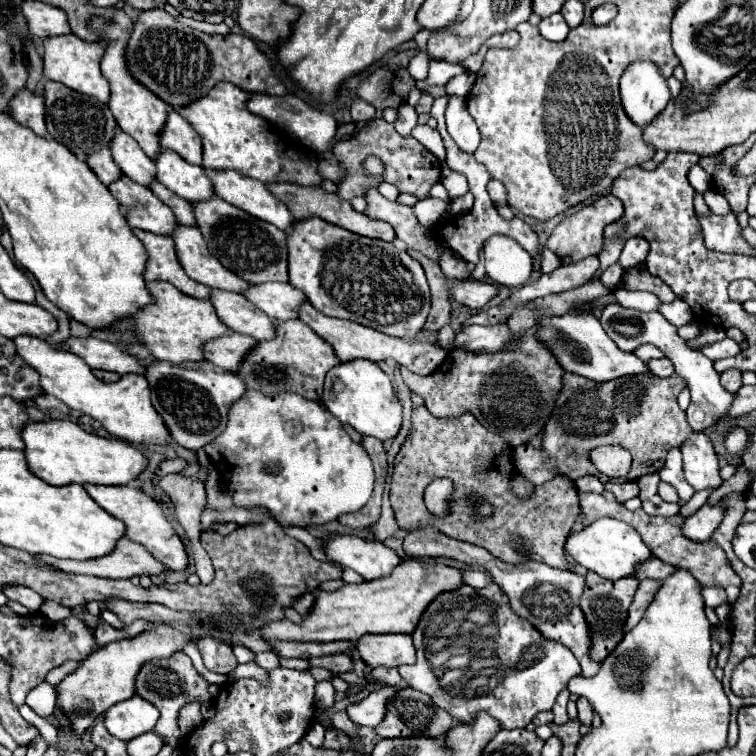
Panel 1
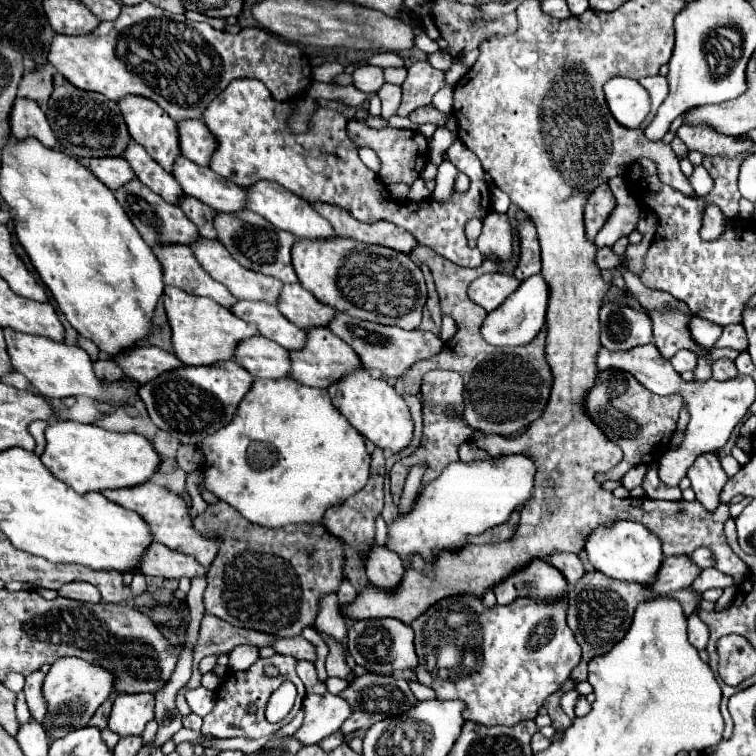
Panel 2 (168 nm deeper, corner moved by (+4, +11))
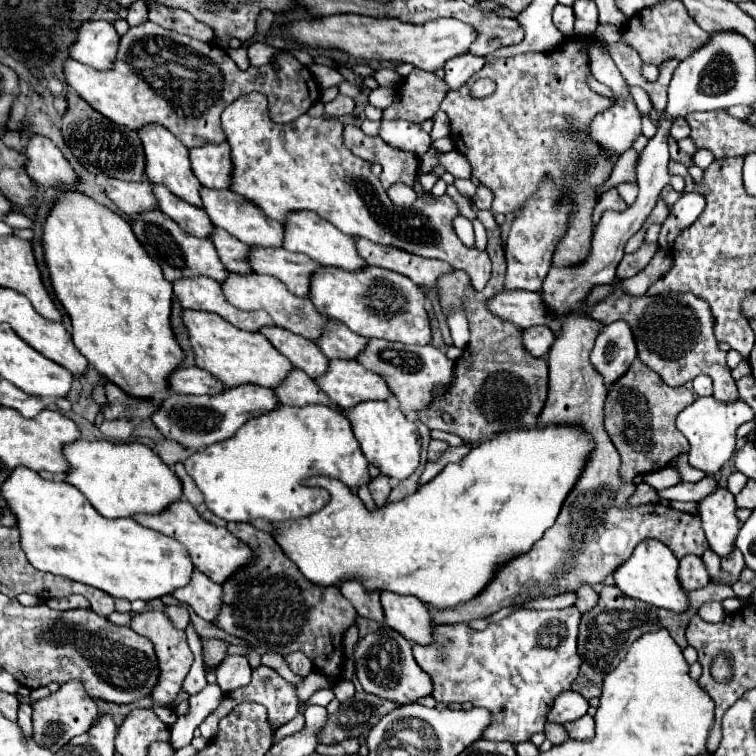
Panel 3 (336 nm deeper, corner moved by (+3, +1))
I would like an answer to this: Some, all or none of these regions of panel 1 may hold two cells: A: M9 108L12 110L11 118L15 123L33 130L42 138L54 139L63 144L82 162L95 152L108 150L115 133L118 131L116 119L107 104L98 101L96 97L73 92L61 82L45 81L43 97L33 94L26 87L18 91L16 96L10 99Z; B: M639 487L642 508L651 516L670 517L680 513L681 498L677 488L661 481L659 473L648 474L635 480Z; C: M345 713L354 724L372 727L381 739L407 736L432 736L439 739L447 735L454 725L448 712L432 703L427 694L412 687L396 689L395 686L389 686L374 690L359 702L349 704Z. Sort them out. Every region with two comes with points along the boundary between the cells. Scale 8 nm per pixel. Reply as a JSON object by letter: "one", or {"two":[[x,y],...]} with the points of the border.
{"A":{"two":[[43,97],[44,123],[47,136]]},"B":{"two":[[661,481],[656,486],[659,497],[668,502],[677,503]]},"C":{"two":[[397,689],[388,698],[384,708],[384,715],[373,729]]}}

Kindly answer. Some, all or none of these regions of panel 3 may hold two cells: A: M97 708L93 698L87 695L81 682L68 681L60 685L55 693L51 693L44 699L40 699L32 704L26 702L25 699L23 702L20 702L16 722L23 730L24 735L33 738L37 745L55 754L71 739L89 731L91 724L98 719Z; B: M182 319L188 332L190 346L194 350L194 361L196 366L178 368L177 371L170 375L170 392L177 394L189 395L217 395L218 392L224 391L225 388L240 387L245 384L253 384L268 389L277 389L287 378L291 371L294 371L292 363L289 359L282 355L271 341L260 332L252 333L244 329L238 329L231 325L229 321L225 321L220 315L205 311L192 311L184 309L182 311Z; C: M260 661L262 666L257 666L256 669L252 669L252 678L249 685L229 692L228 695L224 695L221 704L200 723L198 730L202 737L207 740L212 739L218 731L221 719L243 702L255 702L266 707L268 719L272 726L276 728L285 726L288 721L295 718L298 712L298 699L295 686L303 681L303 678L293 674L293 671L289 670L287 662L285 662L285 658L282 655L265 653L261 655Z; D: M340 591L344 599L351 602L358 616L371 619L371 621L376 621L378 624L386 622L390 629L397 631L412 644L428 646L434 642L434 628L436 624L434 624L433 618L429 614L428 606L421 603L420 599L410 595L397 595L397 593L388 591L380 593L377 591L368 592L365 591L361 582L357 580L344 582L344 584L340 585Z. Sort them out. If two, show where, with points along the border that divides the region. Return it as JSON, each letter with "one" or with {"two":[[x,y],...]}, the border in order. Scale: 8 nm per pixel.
{"A":{"two":[[32,704],[31,721],[32,737]]},"B":{"two":[[195,366],[211,372],[226,387]]},"C":{"two":[[262,666],[266,665],[272,668],[294,686]]},"D":{"two":[[379,593],[380,605],[383,609],[385,621]]}}

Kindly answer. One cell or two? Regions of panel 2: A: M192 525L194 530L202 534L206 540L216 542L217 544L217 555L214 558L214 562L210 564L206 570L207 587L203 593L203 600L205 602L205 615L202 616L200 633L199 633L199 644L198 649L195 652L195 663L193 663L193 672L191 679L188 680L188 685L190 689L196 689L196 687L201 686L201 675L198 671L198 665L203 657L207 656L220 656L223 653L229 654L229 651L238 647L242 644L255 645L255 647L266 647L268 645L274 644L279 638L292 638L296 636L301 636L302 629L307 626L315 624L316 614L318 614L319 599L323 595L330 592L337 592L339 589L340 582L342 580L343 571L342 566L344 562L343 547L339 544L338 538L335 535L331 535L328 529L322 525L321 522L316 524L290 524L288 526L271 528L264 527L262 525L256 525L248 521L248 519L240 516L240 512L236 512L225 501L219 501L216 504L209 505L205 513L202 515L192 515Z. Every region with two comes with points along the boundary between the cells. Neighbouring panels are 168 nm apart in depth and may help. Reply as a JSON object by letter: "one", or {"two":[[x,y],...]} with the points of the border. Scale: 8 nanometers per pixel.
{"A":{"two":[[205,613],[213,614],[235,626],[267,632],[277,639]]}}

